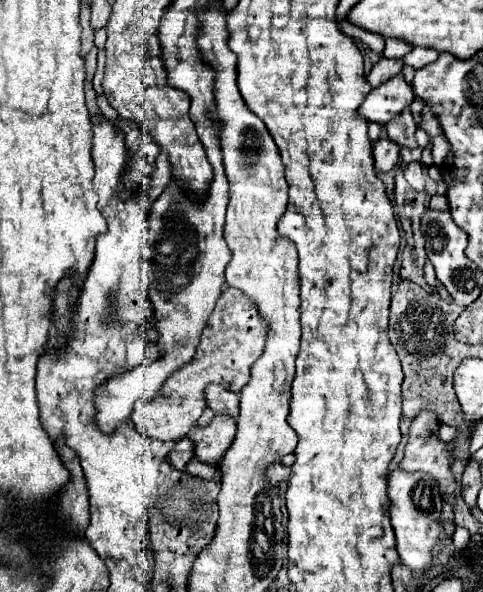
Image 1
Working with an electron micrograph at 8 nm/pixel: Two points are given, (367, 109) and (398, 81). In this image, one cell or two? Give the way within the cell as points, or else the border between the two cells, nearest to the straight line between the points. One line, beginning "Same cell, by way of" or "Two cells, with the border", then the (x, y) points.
Same cell, by way of (376, 96)

